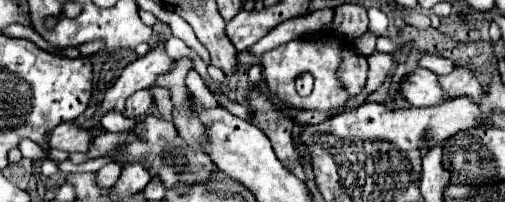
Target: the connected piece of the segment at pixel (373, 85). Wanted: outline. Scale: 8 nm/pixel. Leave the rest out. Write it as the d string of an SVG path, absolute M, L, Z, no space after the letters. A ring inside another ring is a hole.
M377 51L367 57L367 61L369 69L366 85L359 95L352 97L350 101L346 103L347 110L355 109L365 103L367 97L378 89L385 81L392 66L395 65L390 54L379 53Z

